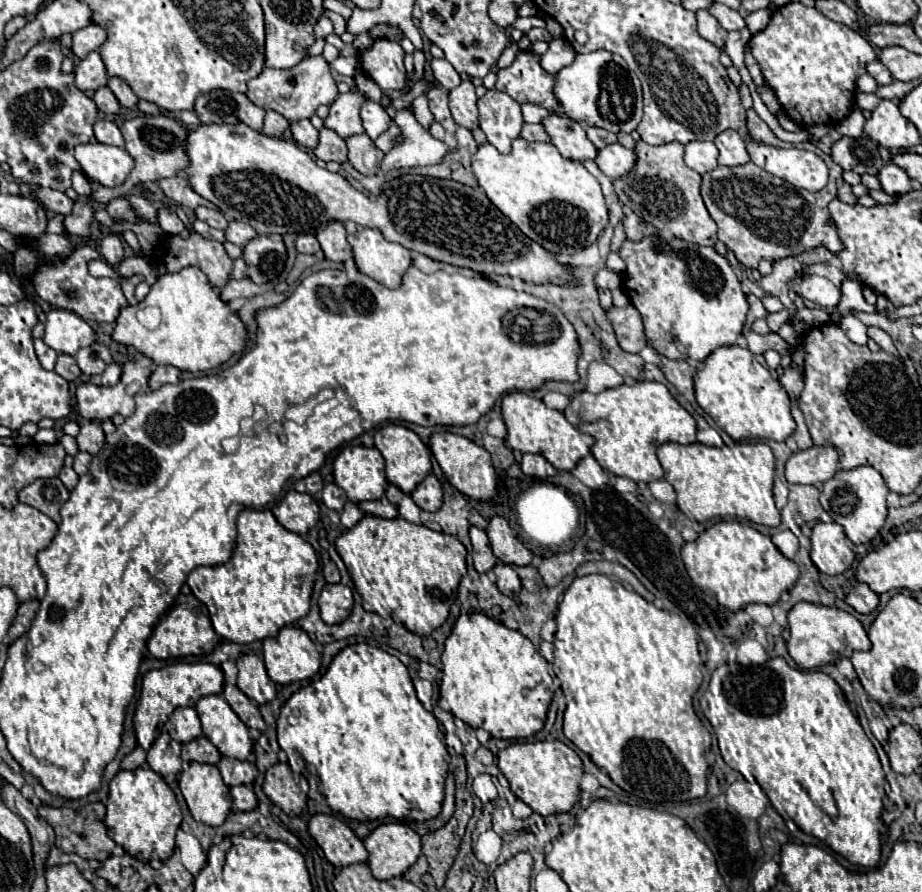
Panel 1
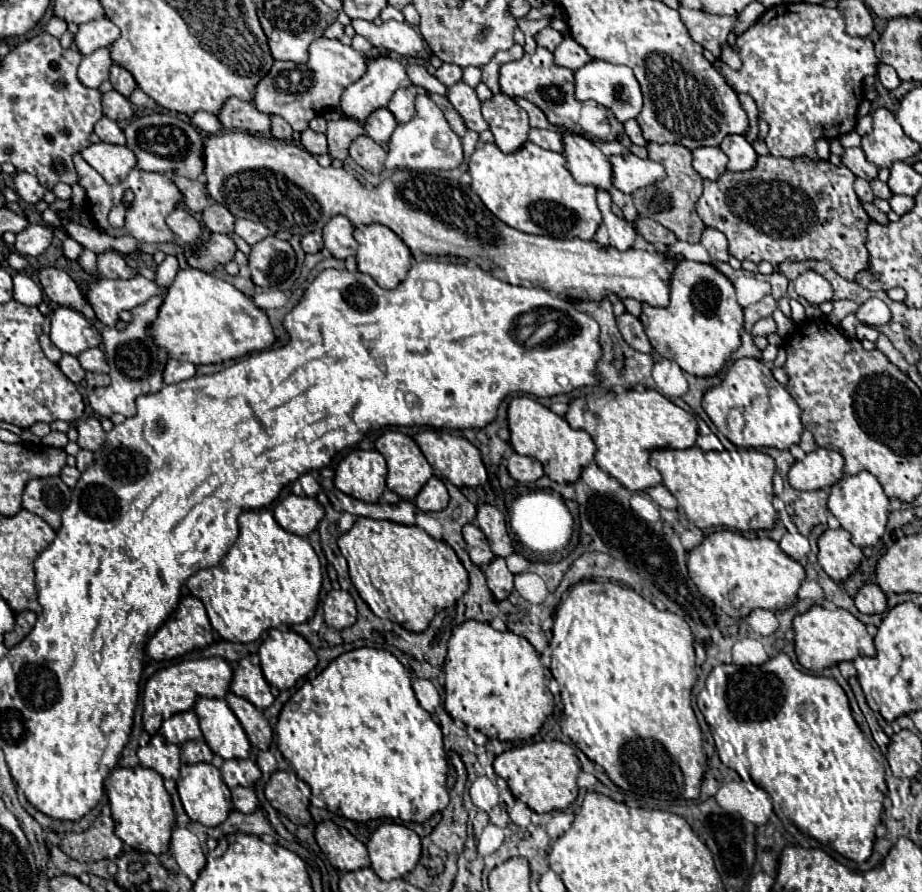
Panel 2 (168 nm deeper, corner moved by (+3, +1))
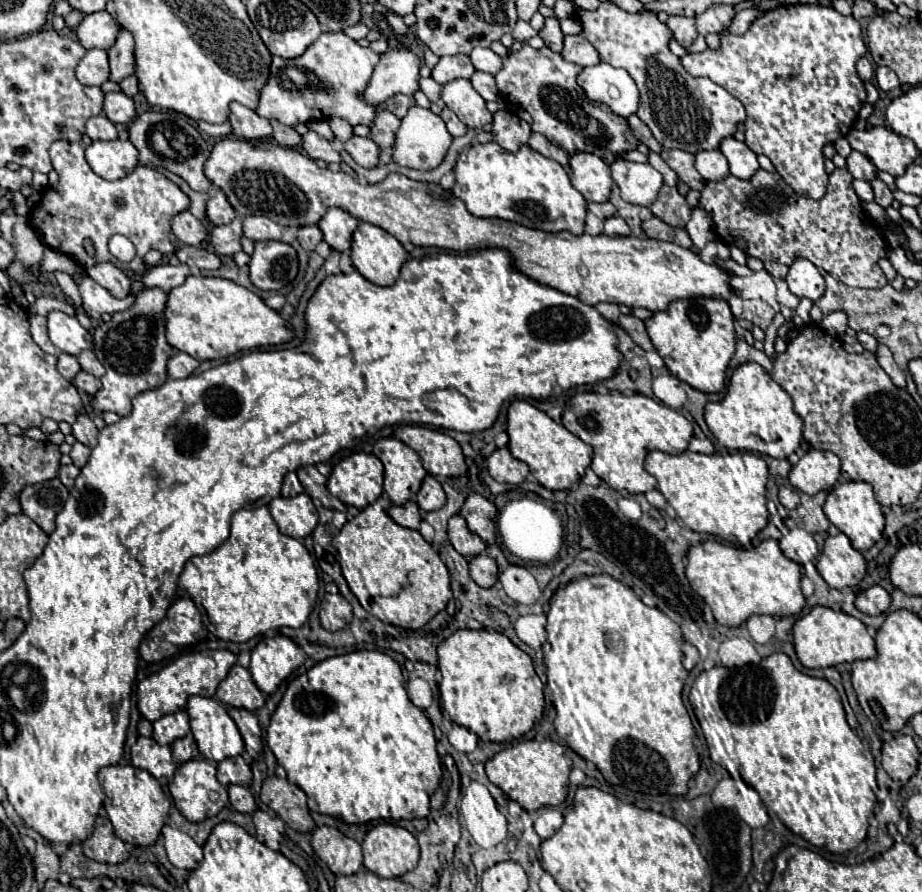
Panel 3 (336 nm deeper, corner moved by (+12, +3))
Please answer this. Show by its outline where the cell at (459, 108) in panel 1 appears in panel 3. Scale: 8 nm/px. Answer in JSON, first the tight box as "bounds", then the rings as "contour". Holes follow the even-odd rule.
{"bounds":[442,79,492,129],"contour":[[[456,79],[442,87],[442,101],[470,129],[482,129],[492,121],[484,99],[474,91],[468,79]]]}

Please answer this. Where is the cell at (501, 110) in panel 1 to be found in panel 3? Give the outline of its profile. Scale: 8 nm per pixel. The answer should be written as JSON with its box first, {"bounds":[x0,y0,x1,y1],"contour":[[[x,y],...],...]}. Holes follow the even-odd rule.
{"bounds":[492,111,532,151],"contour":[[[510,111],[492,113],[492,137],[504,151],[516,151],[520,145],[528,143],[532,129],[530,125]]]}

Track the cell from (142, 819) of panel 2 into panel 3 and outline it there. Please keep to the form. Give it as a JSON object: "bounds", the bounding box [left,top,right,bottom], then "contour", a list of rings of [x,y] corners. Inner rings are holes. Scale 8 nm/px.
{"bounds":[98,765,170,845],"contour":[[[110,765],[98,771],[98,779],[104,787],[104,809],[114,825],[116,837],[130,845],[154,845],[168,817],[170,801],[164,795],[158,781],[144,769],[132,765]]]}

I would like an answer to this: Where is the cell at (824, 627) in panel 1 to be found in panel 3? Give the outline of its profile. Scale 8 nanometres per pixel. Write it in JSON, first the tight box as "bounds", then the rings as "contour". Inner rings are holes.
{"bounds":[792,607,876,669],"contour":[[[812,607],[810,613],[798,617],[792,627],[792,637],[798,661],[808,669],[824,669],[846,661],[852,663],[856,659],[876,657],[874,639],[866,631],[864,623],[846,615],[844,611],[834,611],[830,607]]]}

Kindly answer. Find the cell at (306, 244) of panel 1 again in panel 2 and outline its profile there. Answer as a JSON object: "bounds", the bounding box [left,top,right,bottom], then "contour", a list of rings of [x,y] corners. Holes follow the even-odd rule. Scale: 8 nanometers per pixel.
{"bounds":[301,233,323,253],"contour":[[[307,233],[303,239],[301,239],[301,247],[305,253],[317,253],[323,249],[323,237],[321,233]]]}

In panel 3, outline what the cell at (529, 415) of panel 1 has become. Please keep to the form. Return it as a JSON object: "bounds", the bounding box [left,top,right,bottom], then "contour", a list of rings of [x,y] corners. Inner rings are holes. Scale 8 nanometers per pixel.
{"bounds":[506,399,592,491],"contour":[[[516,399],[508,407],[508,429],[506,429],[510,443],[510,453],[524,461],[530,467],[530,473],[538,483],[542,483],[546,489],[558,491],[558,489],[570,489],[574,483],[580,481],[584,475],[584,469],[592,461],[592,447],[586,445],[582,439],[572,435],[564,425],[550,419],[540,409],[532,407],[528,401]]]}

